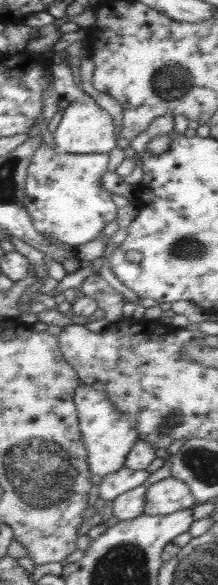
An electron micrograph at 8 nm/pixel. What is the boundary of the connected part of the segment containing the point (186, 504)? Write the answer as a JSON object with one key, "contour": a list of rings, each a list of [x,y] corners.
{"contour":[[[172,476],[147,487],[144,513],[151,515],[172,514],[178,510],[193,509],[196,499],[189,486]]]}

